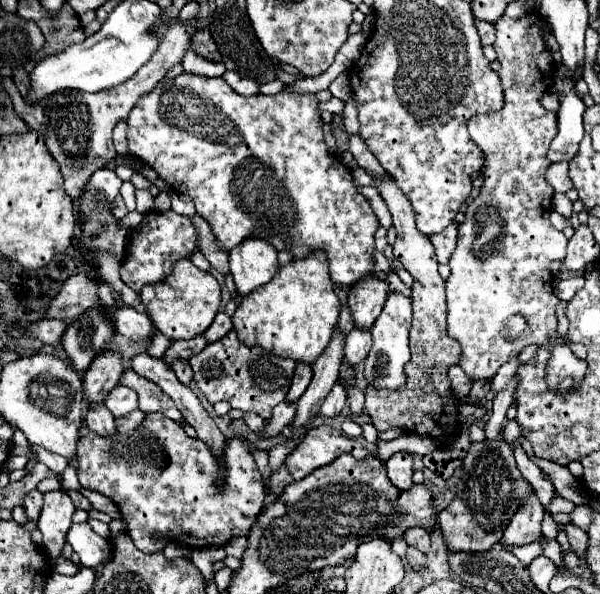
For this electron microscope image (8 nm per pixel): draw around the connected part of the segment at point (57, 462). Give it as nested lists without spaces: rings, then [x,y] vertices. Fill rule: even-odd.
[[[30,445],[30,447],[38,455],[38,461],[48,465],[58,475],[58,481],[62,481],[62,471],[68,467],[68,461],[62,459],[60,455],[50,455],[50,451],[42,451],[42,447],[34,447],[34,445]]]

